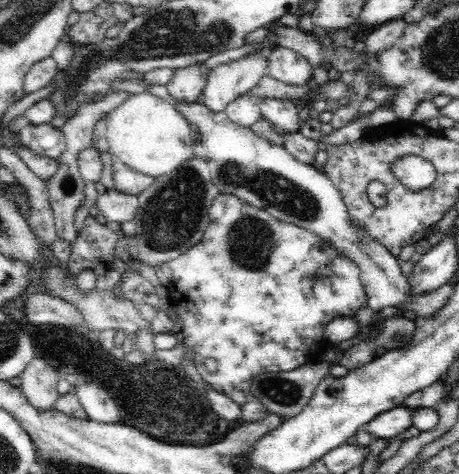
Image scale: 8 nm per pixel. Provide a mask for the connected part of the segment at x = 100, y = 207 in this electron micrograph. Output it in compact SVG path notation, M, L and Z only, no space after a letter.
M109 188L102 195L98 195L94 212L103 213L108 221L125 223L125 221L134 221L139 206L138 196Z

